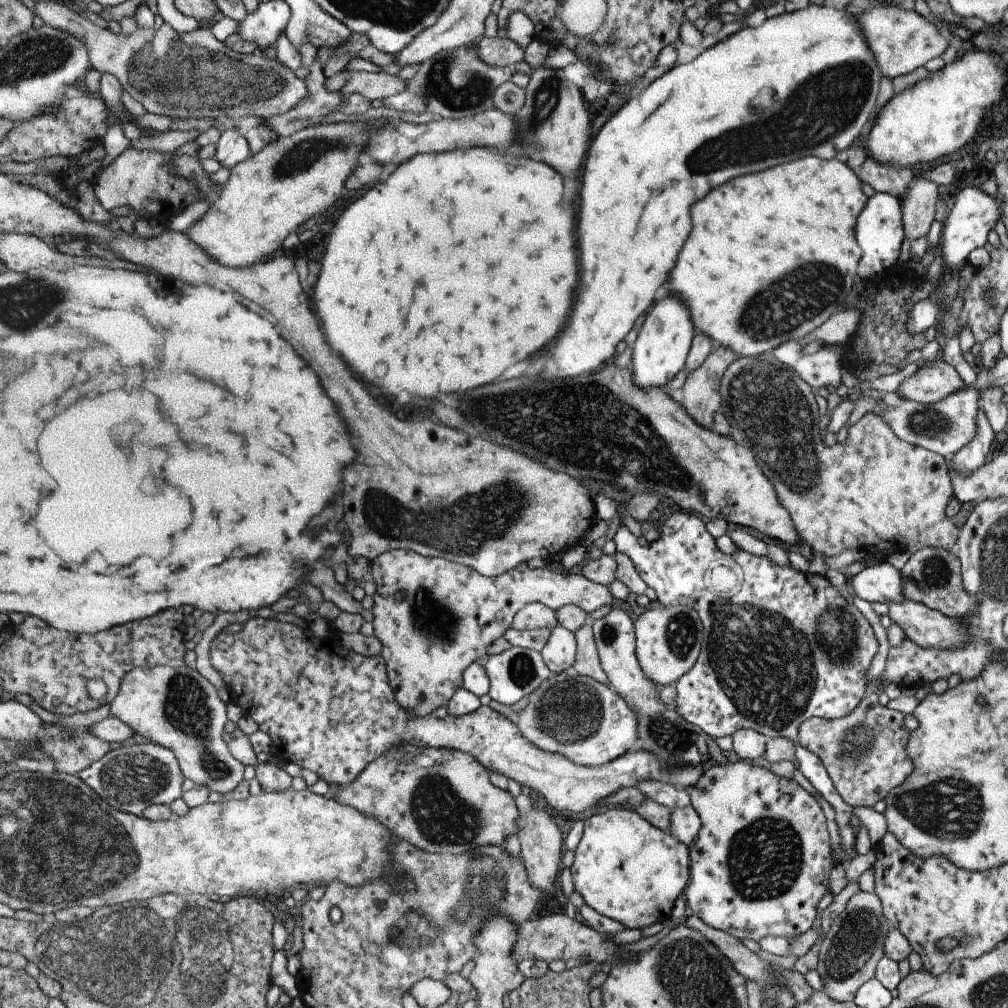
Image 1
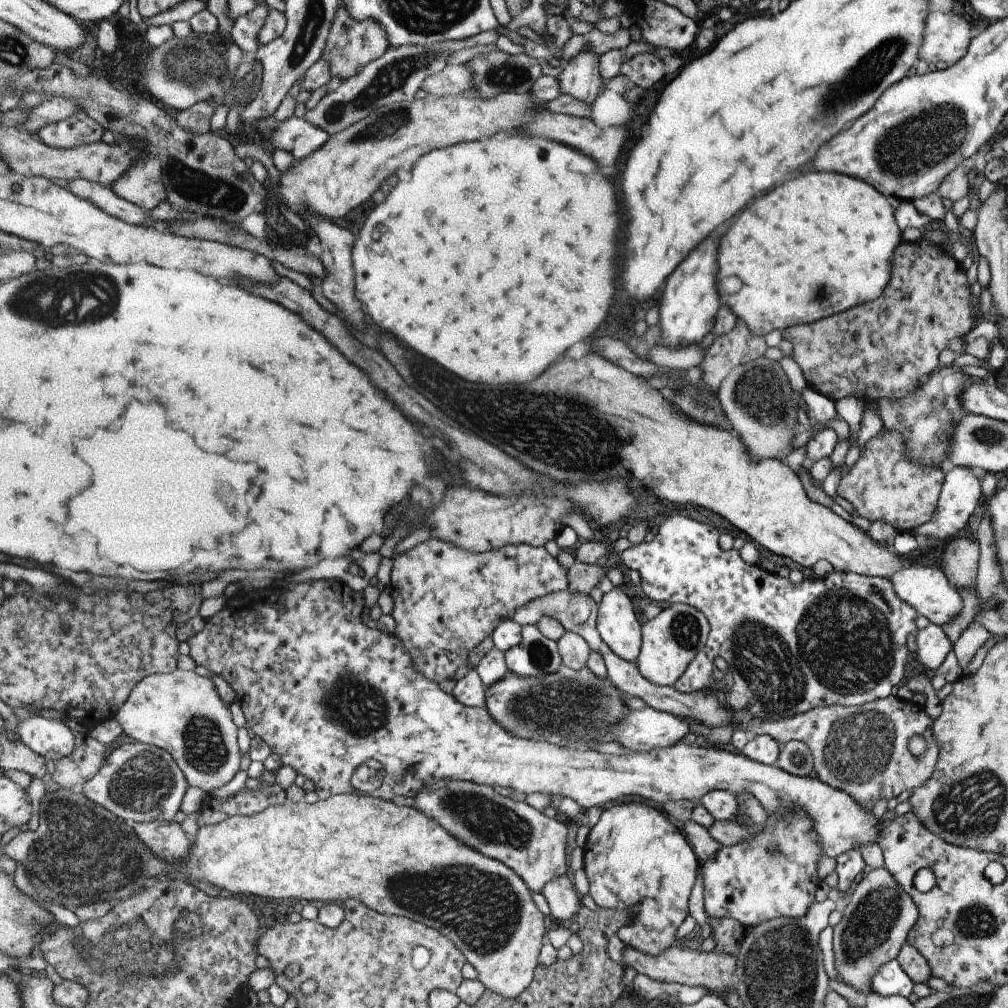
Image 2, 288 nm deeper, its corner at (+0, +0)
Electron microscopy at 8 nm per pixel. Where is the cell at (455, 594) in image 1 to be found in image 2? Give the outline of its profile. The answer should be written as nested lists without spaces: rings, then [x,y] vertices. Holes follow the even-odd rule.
[[[427,540],[419,546],[415,546],[413,550],[407,550],[407,552],[401,552],[399,556],[393,558],[393,570],[391,570],[391,584],[387,588],[387,592],[391,594],[393,602],[395,602],[395,608],[393,608],[393,618],[397,622],[397,630],[395,630],[395,636],[399,638],[399,642],[403,642],[405,650],[411,654],[411,658],[415,660],[415,670],[421,672],[425,678],[437,682],[437,684],[443,684],[445,680],[451,680],[451,682],[459,682],[461,678],[465,678],[473,668],[477,666],[471,666],[467,662],[467,656],[469,652],[473,652],[473,648],[477,648],[477,644],[481,644],[485,638],[493,638],[495,630],[499,628],[501,622],[505,620],[513,620],[515,612],[523,606],[527,606],[531,600],[537,600],[537,598],[543,598],[547,594],[553,594],[553,592],[565,592],[567,590],[567,584],[569,584],[569,572],[557,562],[557,558],[549,556],[547,554],[547,548],[533,548],[529,544],[521,544],[521,546],[503,546],[499,550],[489,550],[485,554],[477,554],[477,552],[467,552],[451,542],[443,542],[443,540]]]

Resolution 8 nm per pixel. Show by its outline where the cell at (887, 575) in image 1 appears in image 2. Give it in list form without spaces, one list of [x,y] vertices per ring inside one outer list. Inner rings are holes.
[[[905,566],[901,570],[895,570],[895,574],[891,574],[887,578],[887,582],[891,582],[893,594],[899,598],[899,602],[909,604],[919,616],[927,618],[929,624],[935,626],[943,626],[951,620],[955,620],[959,616],[961,610],[961,596],[949,586],[949,582],[945,580],[943,572],[937,568],[923,568],[923,566]]]

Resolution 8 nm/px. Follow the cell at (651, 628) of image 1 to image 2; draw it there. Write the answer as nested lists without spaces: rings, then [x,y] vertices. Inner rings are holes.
[[[673,604],[661,610],[655,618],[641,626],[641,648],[635,658],[639,674],[655,686],[673,688],[675,680],[687,672],[689,662],[705,648],[709,634],[709,624],[703,614],[699,614],[689,604]]]

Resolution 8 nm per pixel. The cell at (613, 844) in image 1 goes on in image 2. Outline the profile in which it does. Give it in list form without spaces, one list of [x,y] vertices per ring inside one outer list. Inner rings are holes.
[[[631,802],[631,804],[617,804],[601,812],[599,822],[589,830],[585,846],[583,846],[583,872],[589,882],[589,896],[599,908],[621,910],[621,908],[639,904],[637,928],[631,928],[625,924],[615,934],[625,946],[639,950],[643,954],[655,956],[673,946],[675,930],[689,916],[687,902],[689,902],[695,878],[699,874],[699,860],[695,858],[695,852],[687,844],[685,834],[677,830],[663,812],[649,808],[641,802]]]

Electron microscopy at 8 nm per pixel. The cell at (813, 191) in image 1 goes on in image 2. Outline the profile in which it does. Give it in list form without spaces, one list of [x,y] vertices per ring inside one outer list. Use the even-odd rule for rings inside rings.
[[[807,172],[797,176],[795,180],[787,180],[785,184],[781,184],[779,188],[771,190],[769,194],[765,194],[763,198],[755,200],[751,206],[747,206],[743,210],[743,214],[739,216],[739,220],[733,220],[733,224],[727,228],[725,236],[723,236],[723,244],[719,244],[719,254],[717,254],[717,262],[719,262],[719,270],[715,274],[715,290],[719,294],[719,302],[721,306],[727,306],[729,312],[733,312],[735,320],[741,320],[751,334],[755,336],[767,336],[773,330],[787,330],[791,326],[799,326],[799,324],[813,324],[813,322],[821,322],[823,318],[835,316],[847,308],[853,308],[855,304],[865,304],[875,300],[883,288],[887,286],[887,280],[891,276],[891,256],[897,244],[903,242],[903,232],[899,232],[895,218],[893,218],[893,208],[887,202],[885,196],[881,196],[875,188],[871,188],[869,184],[839,174],[839,172]]]

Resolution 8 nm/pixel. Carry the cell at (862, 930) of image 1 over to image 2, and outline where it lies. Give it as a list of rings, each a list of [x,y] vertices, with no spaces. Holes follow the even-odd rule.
[[[875,868],[869,874],[863,874],[857,880],[853,894],[849,894],[849,902],[841,912],[839,924],[833,926],[833,966],[839,982],[845,982],[855,992],[867,994],[877,968],[889,960],[897,960],[915,920],[915,904],[885,868]]]

